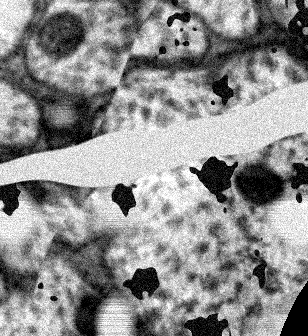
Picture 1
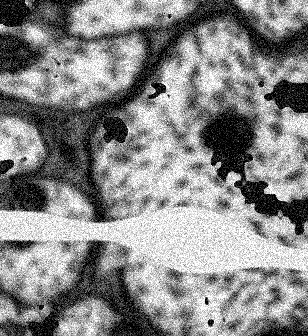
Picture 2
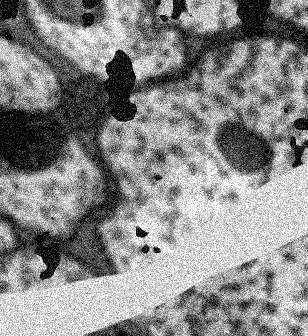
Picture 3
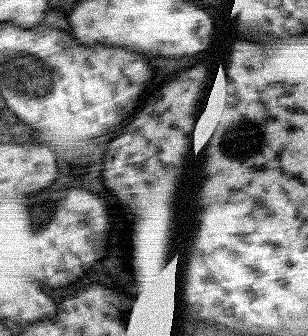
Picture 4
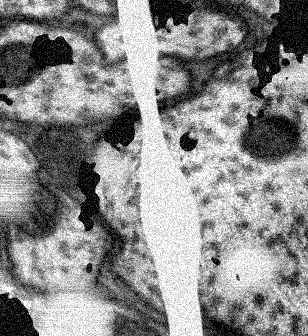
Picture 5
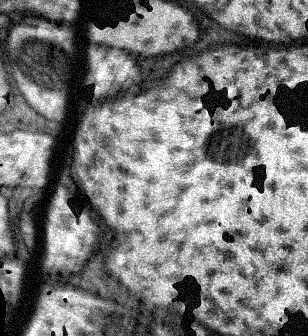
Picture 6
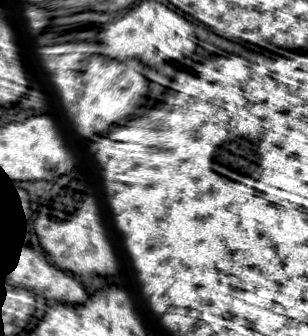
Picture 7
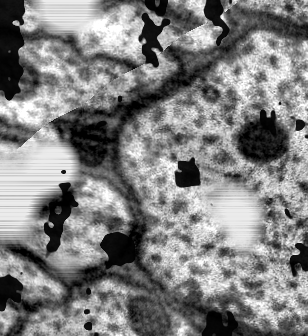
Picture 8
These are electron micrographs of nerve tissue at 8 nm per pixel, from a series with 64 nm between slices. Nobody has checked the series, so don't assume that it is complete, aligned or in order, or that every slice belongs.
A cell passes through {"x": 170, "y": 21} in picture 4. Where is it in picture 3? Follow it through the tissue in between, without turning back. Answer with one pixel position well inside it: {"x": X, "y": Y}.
{"x": 198, "y": 9}

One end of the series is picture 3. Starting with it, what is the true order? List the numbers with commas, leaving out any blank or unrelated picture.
3, 5, 7, 6, 1, 8, 4, 2

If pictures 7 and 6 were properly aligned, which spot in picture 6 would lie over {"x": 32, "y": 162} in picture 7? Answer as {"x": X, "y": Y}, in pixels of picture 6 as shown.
{"x": 11, "y": 170}

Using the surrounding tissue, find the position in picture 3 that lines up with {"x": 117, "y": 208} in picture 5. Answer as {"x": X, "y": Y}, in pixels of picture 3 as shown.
{"x": 121, "y": 156}

